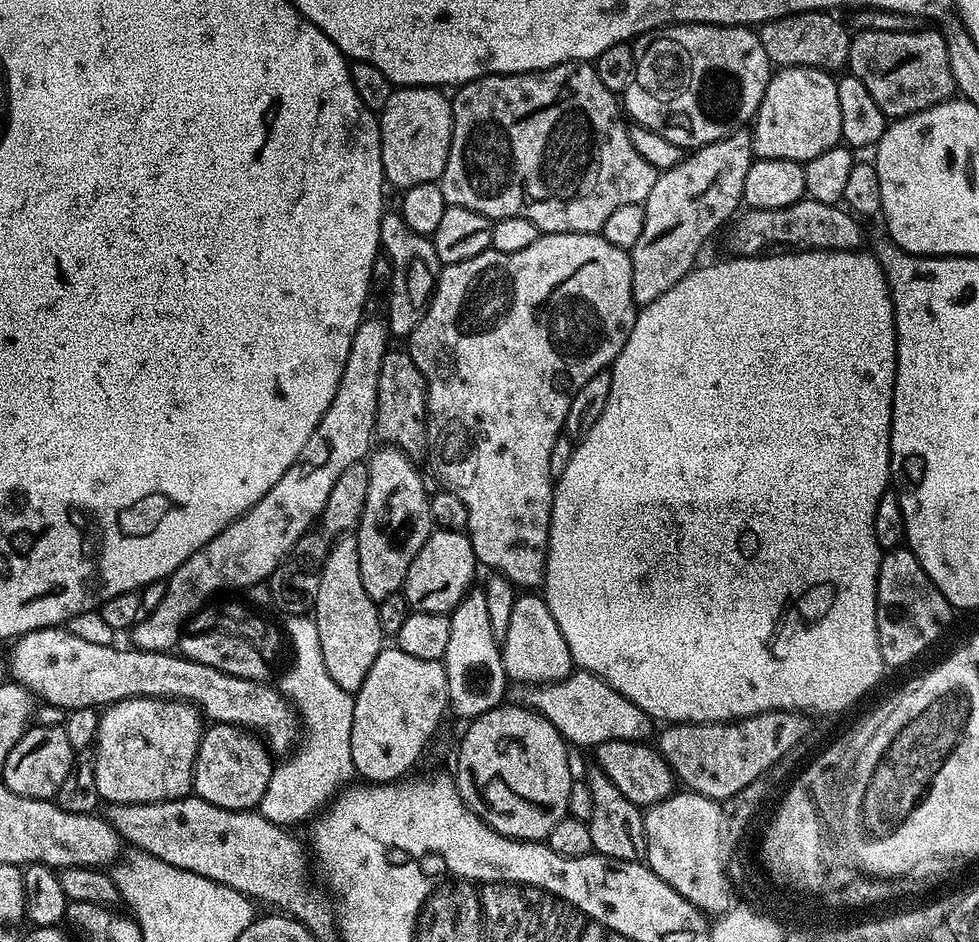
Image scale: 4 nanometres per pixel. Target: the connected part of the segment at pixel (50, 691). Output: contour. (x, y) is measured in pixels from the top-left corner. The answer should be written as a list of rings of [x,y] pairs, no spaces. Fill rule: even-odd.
[[[57,626],[54,628],[40,628],[37,632],[27,632],[24,636],[19,637],[19,639],[15,641],[14,647],[16,647],[16,649],[14,649],[12,652],[11,679],[23,689],[31,693],[35,699],[37,696],[38,699],[45,700],[46,703],[53,704],[53,706],[56,708],[65,708],[65,710],[68,712],[80,712],[83,710],[83,708],[97,708],[97,710],[100,710],[105,706],[111,706],[122,700],[143,697],[145,694],[151,693],[156,686],[156,675],[153,674],[149,661],[144,661],[147,659],[145,659],[143,655],[137,654],[135,651],[132,651],[133,653],[115,652],[115,647],[113,647],[112,644],[94,645],[92,642],[86,642],[86,640],[80,637],[78,634],[70,632],[69,629],[64,626]]]

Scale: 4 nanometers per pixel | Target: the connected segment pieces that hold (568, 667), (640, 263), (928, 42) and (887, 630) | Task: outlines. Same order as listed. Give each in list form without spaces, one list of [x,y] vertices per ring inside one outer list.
[[[520,594],[512,604],[512,613],[508,616],[508,629],[502,632],[502,655],[504,658],[504,675],[516,684],[534,684],[545,686],[559,684],[574,672],[572,655],[550,614],[548,603],[540,594]]]
[[[737,130],[722,140],[716,140],[704,148],[695,149],[691,154],[685,155],[672,168],[663,169],[657,175],[654,190],[650,190],[648,199],[643,203],[646,222],[642,230],[642,238],[638,238],[638,242],[630,250],[632,298],[637,305],[643,306],[662,298],[662,294],[666,294],[666,290],[670,290],[670,286],[683,280],[697,263],[696,255],[699,254],[700,247],[724,223],[727,225],[741,211],[746,174],[750,170],[753,159],[751,131]]]
[[[857,31],[848,51],[847,71],[857,76],[870,90],[870,98],[878,102],[885,117],[899,118],[926,110],[949,99],[954,87],[950,58],[944,45],[944,33]]]
[[[902,546],[881,559],[876,583],[876,629],[885,669],[914,663],[943,634],[952,615],[952,605],[930,582],[909,548]]]

